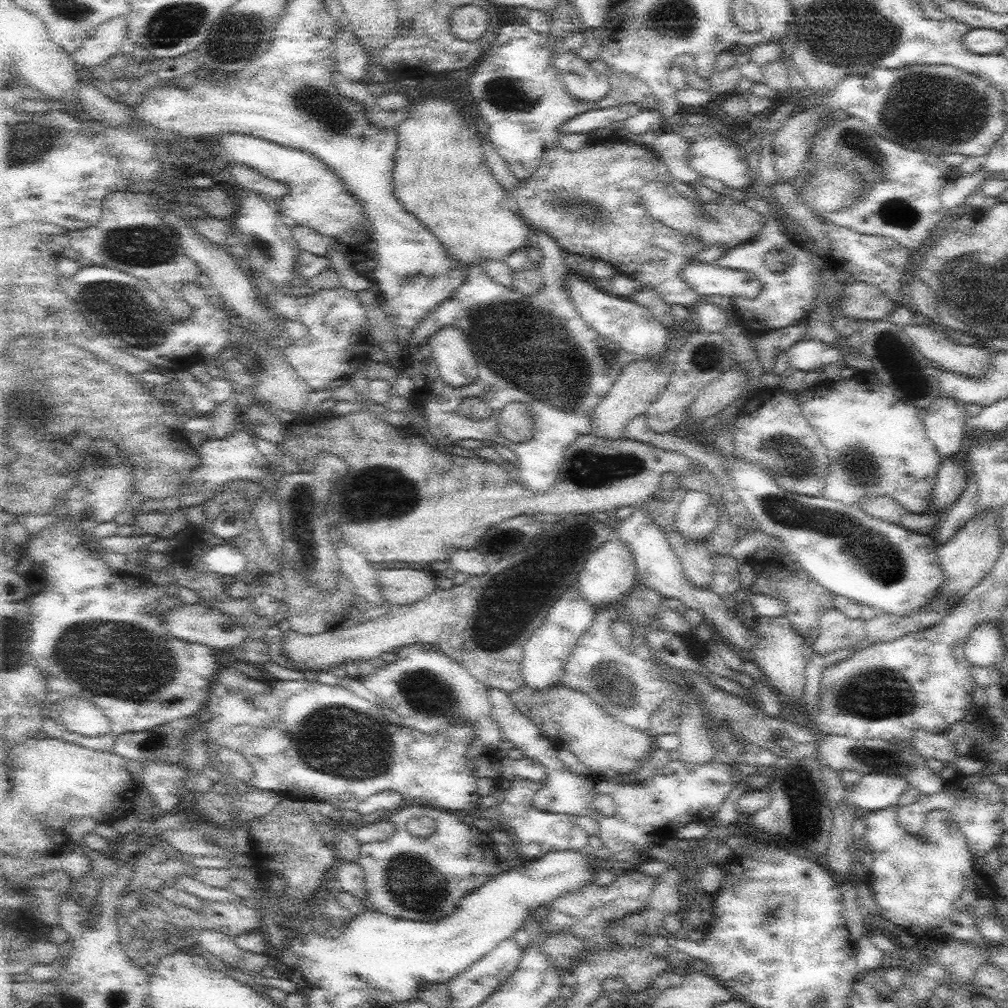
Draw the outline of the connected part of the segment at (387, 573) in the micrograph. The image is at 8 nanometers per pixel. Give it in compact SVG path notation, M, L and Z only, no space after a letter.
M392 568L379 572L384 601L393 606L413 604L430 596L438 590L438 581L438 574L412 568Z

